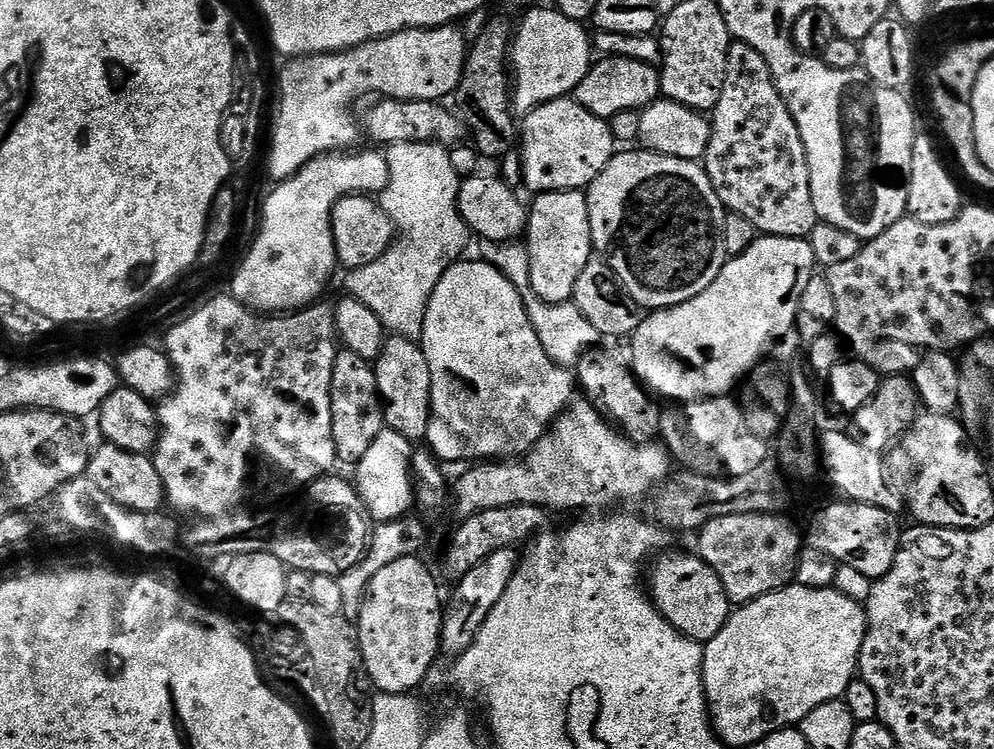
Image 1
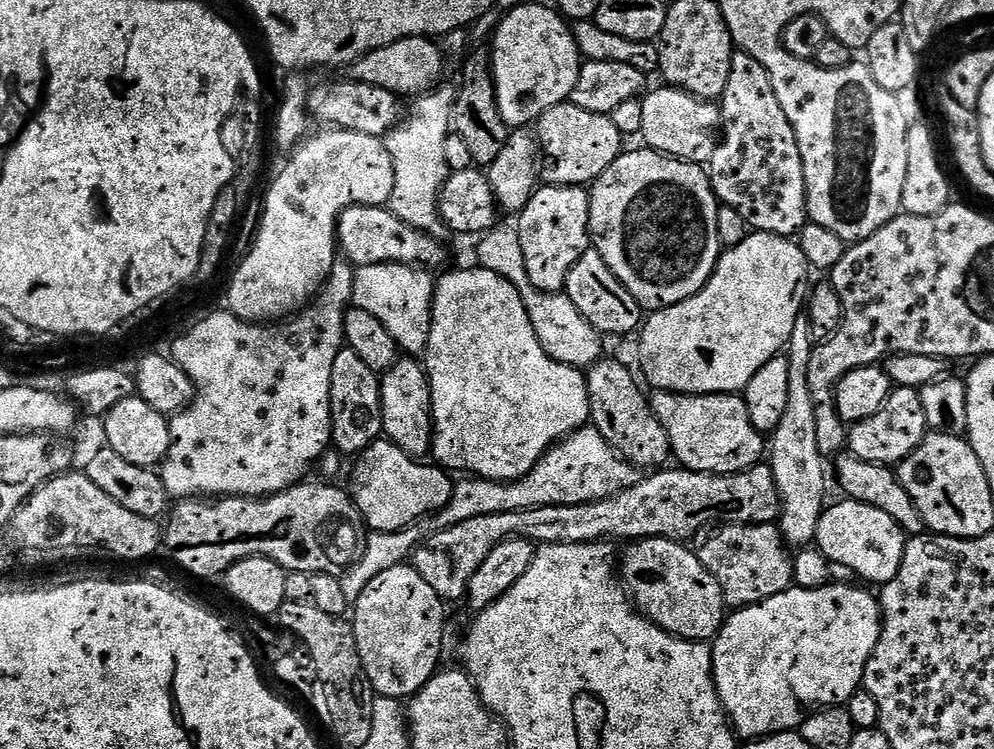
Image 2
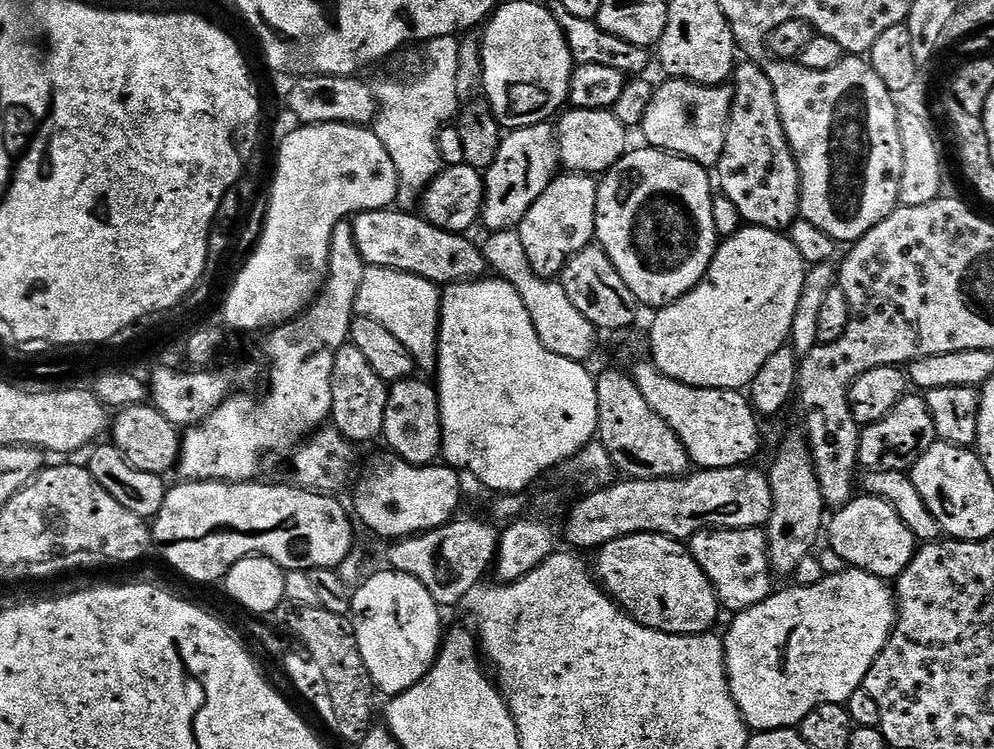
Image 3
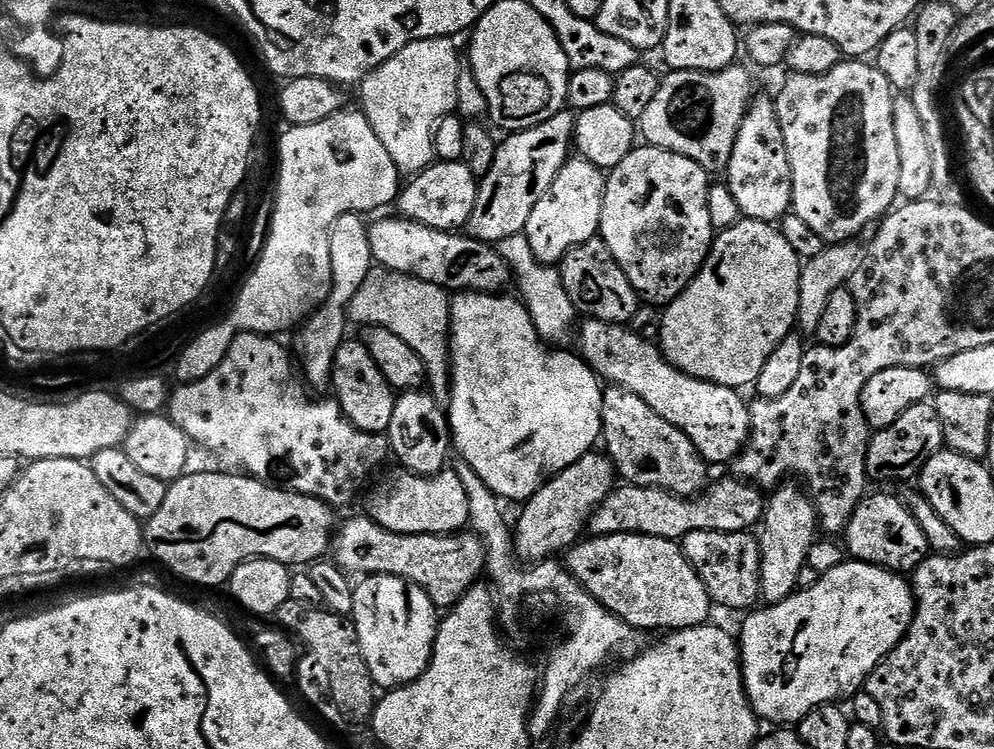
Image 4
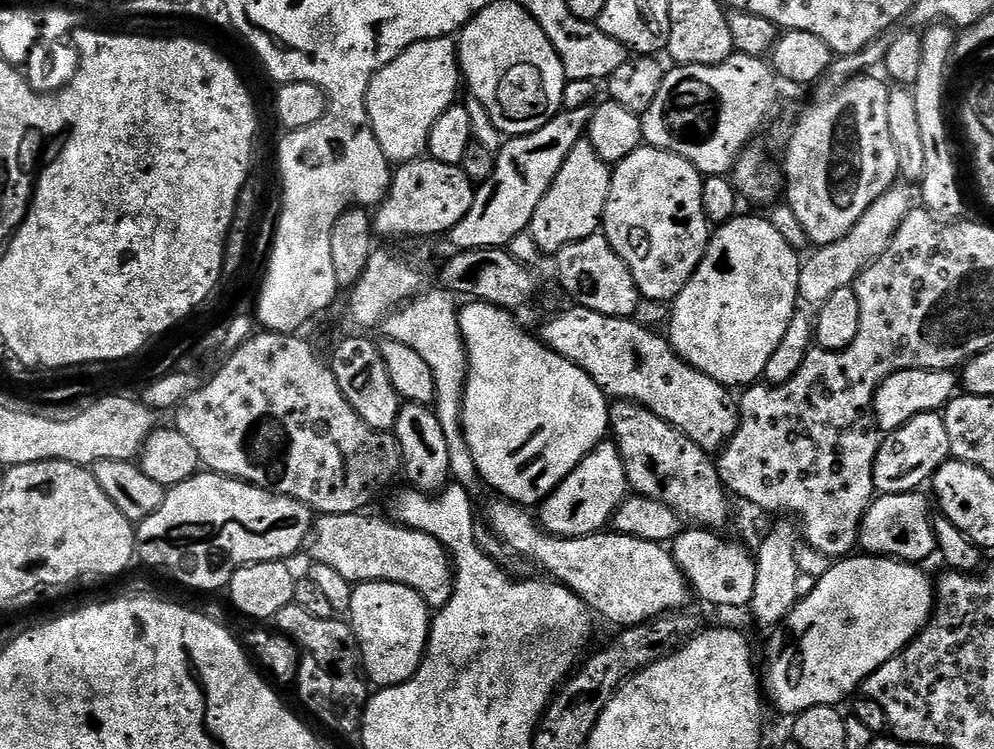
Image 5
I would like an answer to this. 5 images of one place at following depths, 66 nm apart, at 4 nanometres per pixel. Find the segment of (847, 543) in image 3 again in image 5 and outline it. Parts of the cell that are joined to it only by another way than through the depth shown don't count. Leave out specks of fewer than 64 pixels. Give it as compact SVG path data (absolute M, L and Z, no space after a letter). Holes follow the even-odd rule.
M923 491L902 494L880 494L866 510L860 527L859 547L870 556L886 556L890 560L902 560L905 564L923 565L937 555L936 535L932 526L928 500Z

